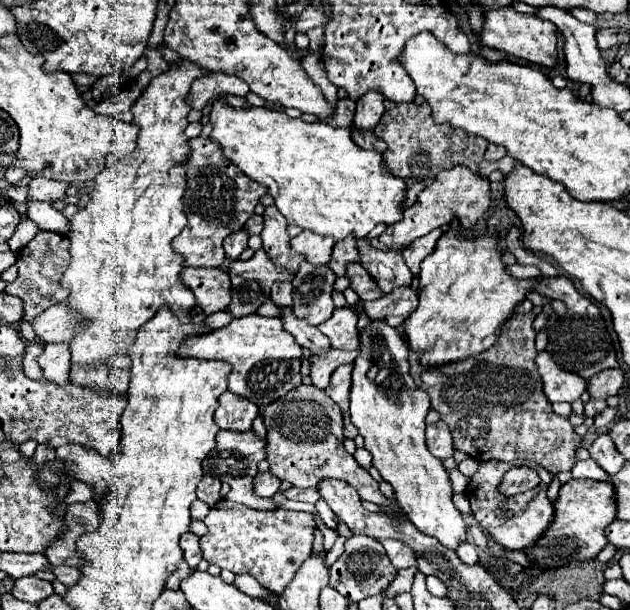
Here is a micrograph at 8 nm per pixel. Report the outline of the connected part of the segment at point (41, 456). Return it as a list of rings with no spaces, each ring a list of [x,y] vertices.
[[[37,445],[37,451],[33,453],[33,461],[35,463],[45,463],[45,461],[53,461],[55,459],[55,449],[49,445]]]

